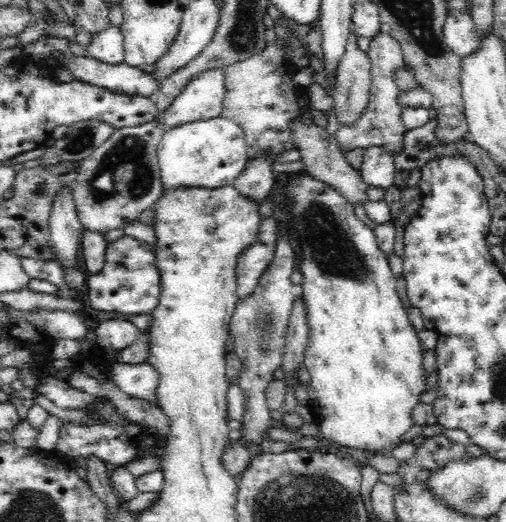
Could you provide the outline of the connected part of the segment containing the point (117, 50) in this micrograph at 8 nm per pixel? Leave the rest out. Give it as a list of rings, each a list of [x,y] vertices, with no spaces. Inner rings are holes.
[[[109,26],[97,36],[93,36],[91,44],[87,46],[86,56],[106,64],[124,62],[124,37],[120,28]]]

